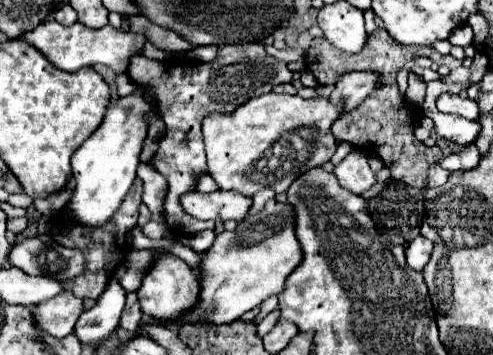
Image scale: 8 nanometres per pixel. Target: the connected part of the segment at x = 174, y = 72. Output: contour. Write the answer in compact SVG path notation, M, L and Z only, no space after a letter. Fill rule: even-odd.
M228 44L220 46L218 56L212 62L160 62L136 54L130 60L128 76L134 84L148 88L152 94L156 94L156 108L166 124L166 132L158 142L158 152L152 158L152 166L168 180L164 216L170 232L176 232L180 236L192 236L202 230L212 230L212 220L196 220L180 206L180 196L184 192L196 190L196 178L206 172L206 154L200 130L204 116L210 112L232 112L250 98L270 92L276 84L292 82L292 72L284 62L266 54L262 44Z

